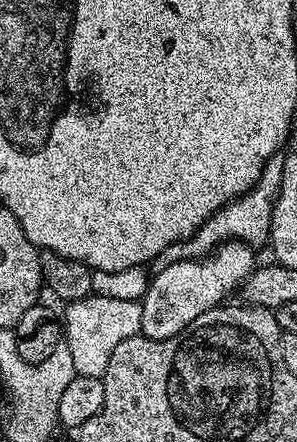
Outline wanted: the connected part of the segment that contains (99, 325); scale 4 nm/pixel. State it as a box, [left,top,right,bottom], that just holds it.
[63,294,143,376]

